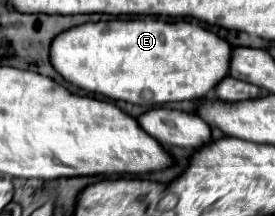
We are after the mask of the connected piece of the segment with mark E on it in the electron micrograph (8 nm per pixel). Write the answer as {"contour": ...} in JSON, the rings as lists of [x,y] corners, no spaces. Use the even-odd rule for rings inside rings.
{"contour":[[[146,16],[136,20],[86,22],[54,36],[50,64],[70,84],[140,106],[196,100],[206,96],[226,74],[230,44],[192,22],[166,22]]]}

